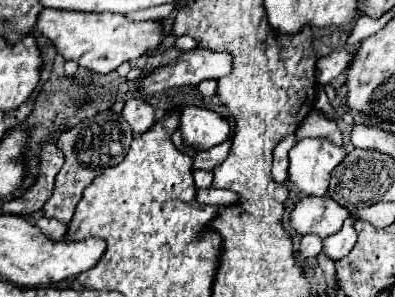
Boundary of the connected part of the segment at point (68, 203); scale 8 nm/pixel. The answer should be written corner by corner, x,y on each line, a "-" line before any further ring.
111,110
105,112
97,112
95,116
91,116
89,120
65,130
59,134
57,138
57,148
61,148
63,156
65,156
65,164
61,166
57,178
55,178
55,188
51,198
43,204
41,214
43,216
51,216
55,220
61,220
63,224
69,224
75,212
77,202
83,196
83,190
99,176
103,174
105,168
119,164
131,144
131,128
127,122
123,122
117,114
113,114

